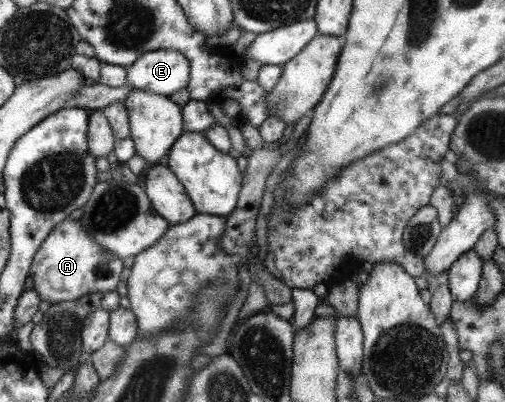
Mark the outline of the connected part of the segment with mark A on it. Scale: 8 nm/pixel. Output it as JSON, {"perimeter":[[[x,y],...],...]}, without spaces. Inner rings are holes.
{"perimeter":[[[79,220],[60,223],[39,247],[31,267],[33,289],[41,300],[51,304],[77,300],[95,292],[114,292],[122,283],[123,260],[101,248]]]}

